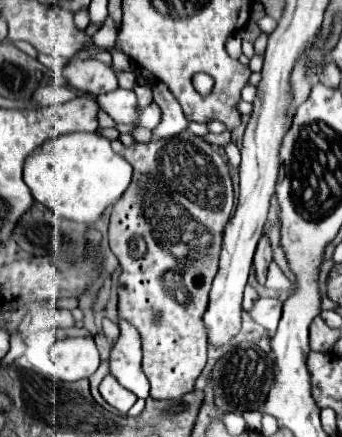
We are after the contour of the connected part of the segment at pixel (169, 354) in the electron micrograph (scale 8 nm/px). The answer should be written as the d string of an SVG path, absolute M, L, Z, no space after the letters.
M182 131L168 139L156 139L146 145L136 143L132 149L119 140L112 141L111 146L134 169L130 187L116 201L110 217L110 249L122 267L118 277L118 315L130 321L142 337L142 369L150 381L150 397L180 399L194 391L194 383L206 365L202 313L206 311L206 297L218 271L222 229L234 209L230 165L204 137L196 137L190 131Z

